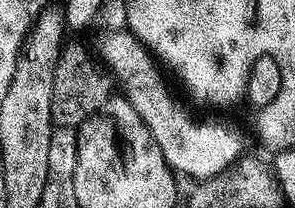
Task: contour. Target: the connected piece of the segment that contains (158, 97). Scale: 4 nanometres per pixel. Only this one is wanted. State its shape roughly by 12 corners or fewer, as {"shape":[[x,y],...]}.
{"shape":[[129,28],[93,48],[175,174],[203,179],[243,152],[174,102]]}

